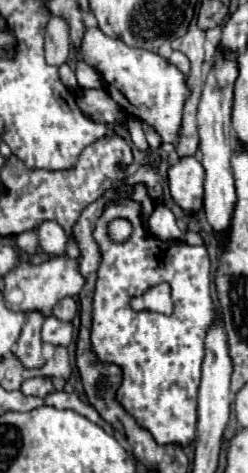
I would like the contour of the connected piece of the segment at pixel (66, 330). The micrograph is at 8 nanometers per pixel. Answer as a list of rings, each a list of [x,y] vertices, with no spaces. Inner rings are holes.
[[[48,316],[42,328],[42,340],[54,346],[68,346],[72,342],[72,332],[74,332],[72,322],[60,322],[56,316]]]

